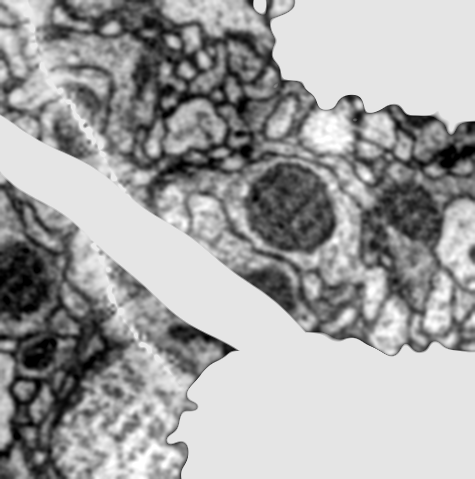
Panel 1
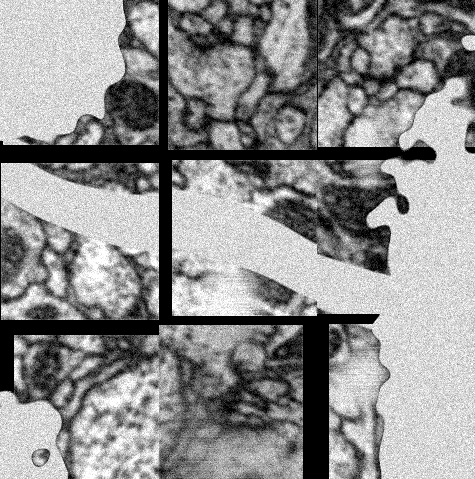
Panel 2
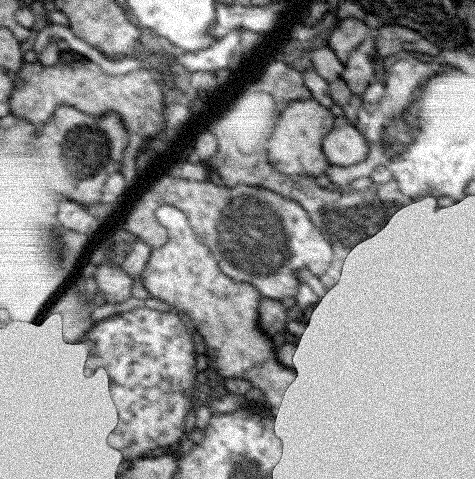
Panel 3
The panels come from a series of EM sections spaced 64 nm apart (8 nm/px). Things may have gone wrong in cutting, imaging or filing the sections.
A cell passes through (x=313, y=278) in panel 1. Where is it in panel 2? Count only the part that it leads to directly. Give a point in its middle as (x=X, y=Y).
(x=249, y=358)

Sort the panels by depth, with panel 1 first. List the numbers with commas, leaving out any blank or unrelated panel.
1, 3, 2

